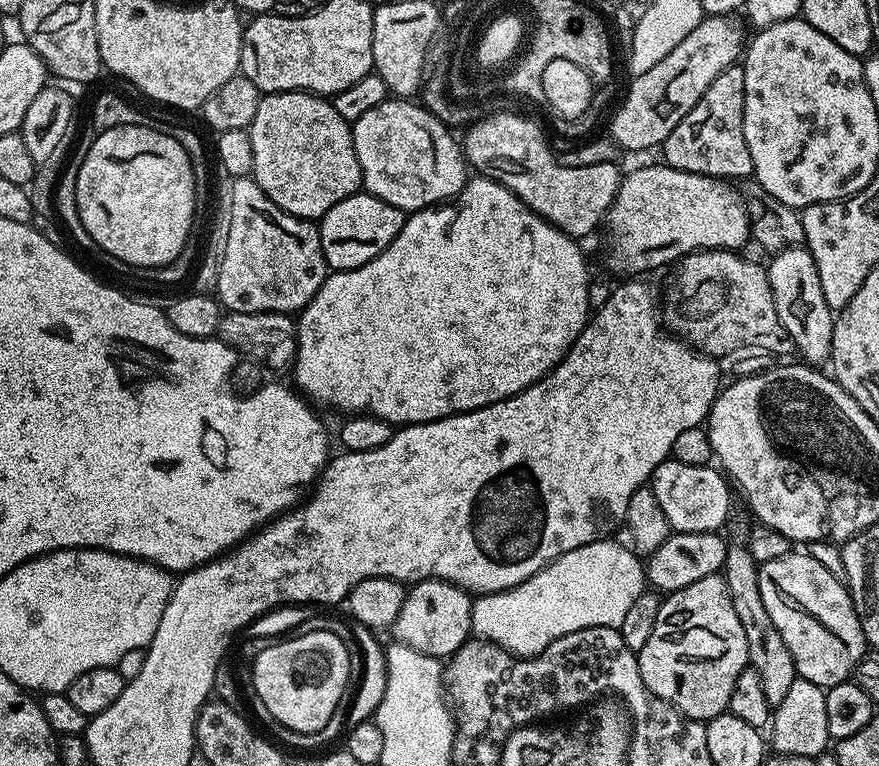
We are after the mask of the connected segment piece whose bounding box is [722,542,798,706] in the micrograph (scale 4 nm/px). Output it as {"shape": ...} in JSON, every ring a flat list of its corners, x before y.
{"shape":[[747,543,728,544,722,575,730,590,730,598,734,602,734,614,738,614,738,622,742,622,742,630,746,630,748,663,758,674,758,682,762,682,762,694,766,702,775,706,782,702,782,698,786,698,787,691,798,677,794,658,790,650,786,650,786,642,782,642,782,634,778,634,778,626,774,626,762,602,762,590,758,590,759,573,758,563,751,556]]}

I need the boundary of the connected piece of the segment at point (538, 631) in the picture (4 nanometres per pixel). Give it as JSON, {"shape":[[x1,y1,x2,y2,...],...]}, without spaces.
{"shape":[[616,538,595,540,578,550,570,550,558,559,550,561,518,586,501,592,489,592,478,604,478,632,483,639,491,640,499,648,505,648,517,658,536,656,550,642,570,634,574,630,602,626,619,628,622,618,634,606,634,601,646,591,646,564,627,543,619,544]]}

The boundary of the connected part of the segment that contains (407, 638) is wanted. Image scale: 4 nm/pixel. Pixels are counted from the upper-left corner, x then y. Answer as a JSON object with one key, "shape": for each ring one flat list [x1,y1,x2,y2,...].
{"shape":[[417,580,405,591,394,623,395,639,427,656,451,657,474,632,474,600,465,589,448,580]]}

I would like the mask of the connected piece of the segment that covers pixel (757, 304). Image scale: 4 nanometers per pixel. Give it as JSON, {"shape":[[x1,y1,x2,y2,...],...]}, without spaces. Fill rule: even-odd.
{"shape":[[697,250,688,253,679,261,678,267,680,269,676,272,676,277,672,280,672,285,668,288,668,293,663,293,662,296,662,320,665,325,673,333,679,334,681,337,687,339,688,343,694,348,700,349,708,356,713,358,721,358,720,356,728,356,731,352,736,352,739,348,748,347,748,350,763,350,765,353,771,354,776,358,788,358,794,352,793,342,790,334,787,333,786,328,778,318,778,312,775,309,774,298,771,296,771,286,768,281,767,271,763,267,759,268,752,260,747,260,746,257,740,256,744,254,737,254,732,250]]}

